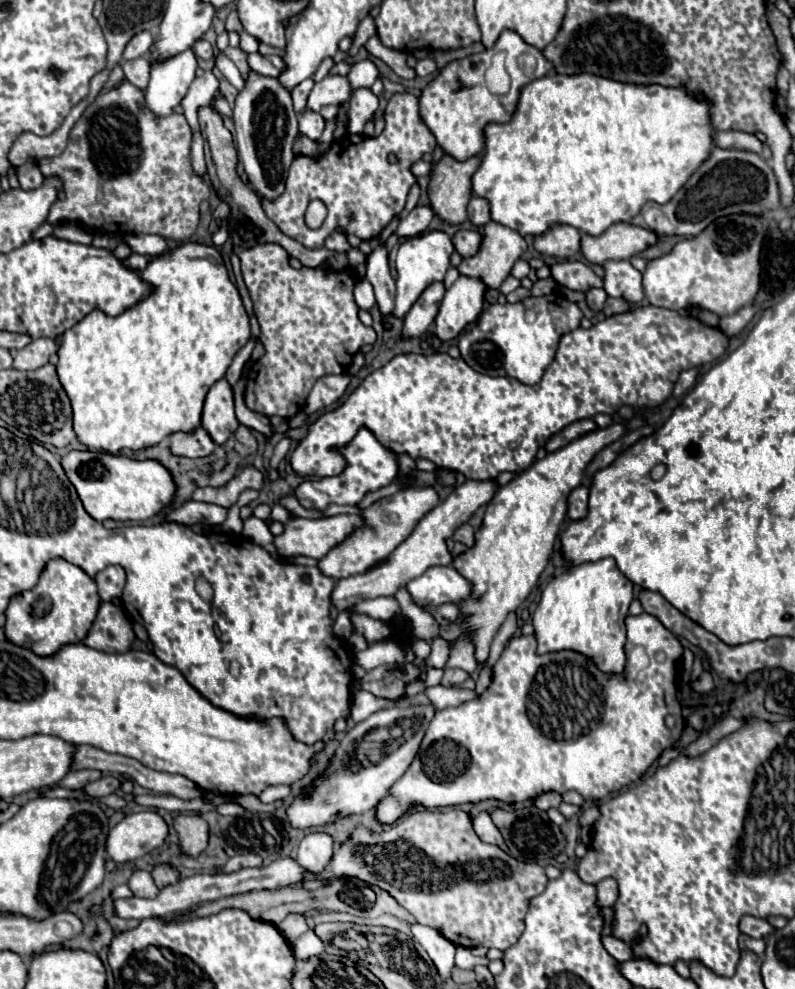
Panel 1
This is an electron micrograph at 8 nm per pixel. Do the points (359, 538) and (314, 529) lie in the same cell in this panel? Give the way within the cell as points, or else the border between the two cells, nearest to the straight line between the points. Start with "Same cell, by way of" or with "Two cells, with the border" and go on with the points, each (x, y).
Two cells, with the border (363, 519), (363, 527), (356, 528), (343, 543), (336, 544), (336, 547), (332, 548), (331, 552), (328, 552)

